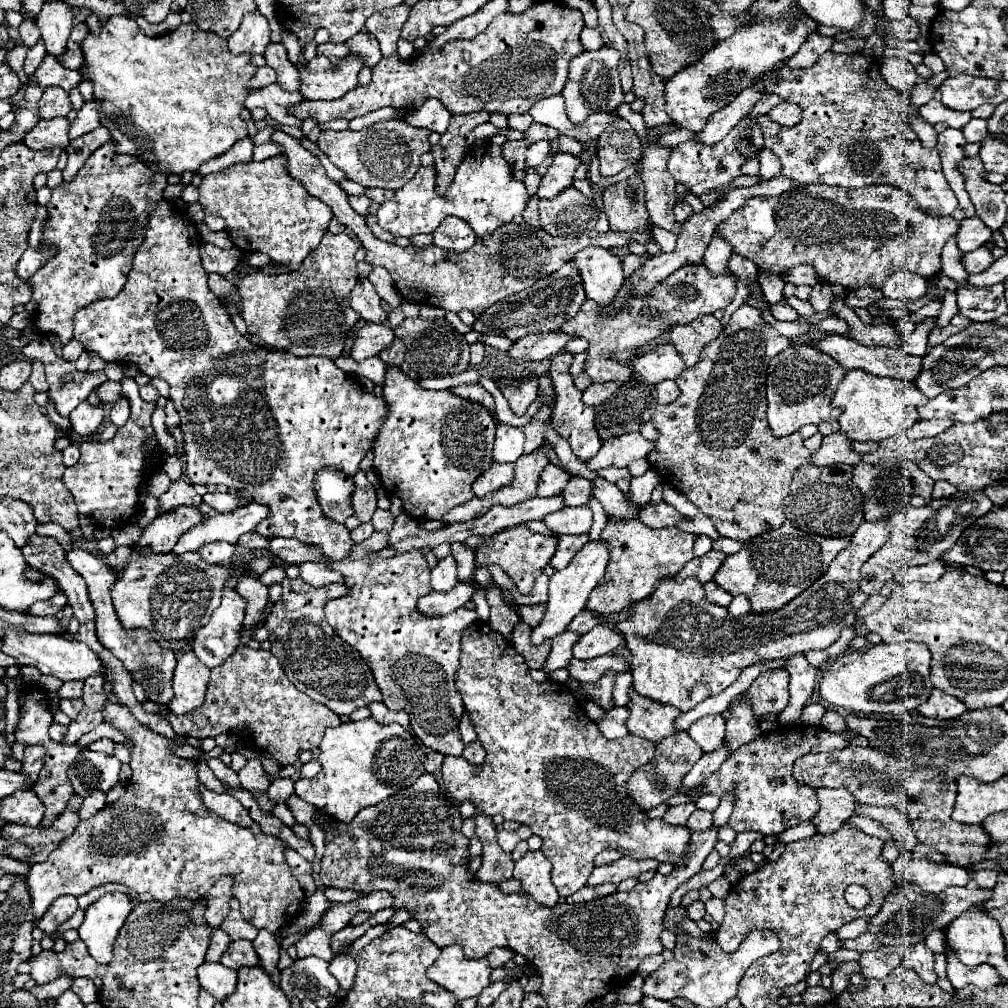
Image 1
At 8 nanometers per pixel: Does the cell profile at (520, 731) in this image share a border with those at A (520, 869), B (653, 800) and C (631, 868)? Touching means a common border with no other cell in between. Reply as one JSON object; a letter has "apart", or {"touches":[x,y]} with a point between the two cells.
{"A":{"touches":[551,872]},"B":{"touches":[629,777]},"C":{"touches":[642,858]}}

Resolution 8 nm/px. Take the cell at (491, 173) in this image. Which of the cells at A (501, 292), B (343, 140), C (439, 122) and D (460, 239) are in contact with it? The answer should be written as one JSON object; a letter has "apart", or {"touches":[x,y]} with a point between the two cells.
{"A":{"touches":[494,230]},"B":{"touches":[409,179]},"C":"apart","D":{"touches":[461,219]}}

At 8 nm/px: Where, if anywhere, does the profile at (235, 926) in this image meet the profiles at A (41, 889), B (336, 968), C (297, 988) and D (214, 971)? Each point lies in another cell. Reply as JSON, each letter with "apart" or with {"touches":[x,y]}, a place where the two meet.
{"A":{"touches":[247,921]},"B":"apart","C":"apart","D":"apart"}

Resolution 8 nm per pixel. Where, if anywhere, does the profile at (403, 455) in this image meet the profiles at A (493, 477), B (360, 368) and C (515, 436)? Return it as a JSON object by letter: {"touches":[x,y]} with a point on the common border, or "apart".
{"A":{"touches":[478,477]},"B":{"touches":[385,376]},"C":{"touches":[493,442]}}

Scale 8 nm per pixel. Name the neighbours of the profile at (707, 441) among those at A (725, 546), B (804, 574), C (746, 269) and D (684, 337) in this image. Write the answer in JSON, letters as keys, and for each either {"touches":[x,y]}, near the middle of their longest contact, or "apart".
{"A":{"touches":[732,539]},"B":{"touches":[766,531]},"C":{"touches":[731,316]},"D":{"touches":[703,348]}}

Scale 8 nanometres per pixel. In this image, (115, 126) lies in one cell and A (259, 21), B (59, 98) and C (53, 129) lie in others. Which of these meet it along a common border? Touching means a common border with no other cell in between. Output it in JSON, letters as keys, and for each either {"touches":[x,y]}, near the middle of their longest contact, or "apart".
{"A":{"touches":[234,53]},"B":"apart","C":"apart"}

